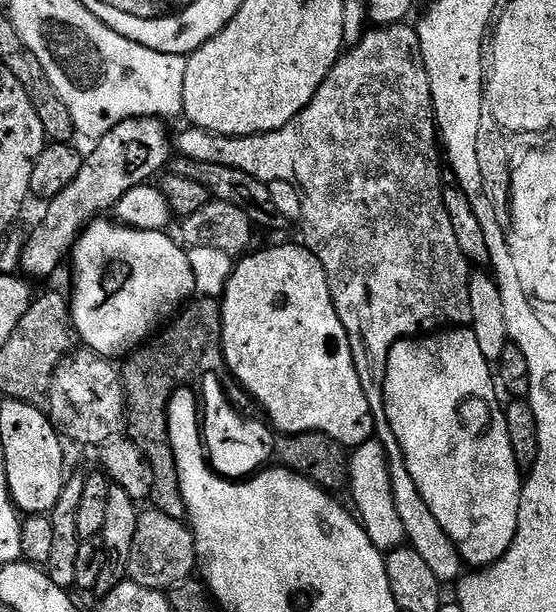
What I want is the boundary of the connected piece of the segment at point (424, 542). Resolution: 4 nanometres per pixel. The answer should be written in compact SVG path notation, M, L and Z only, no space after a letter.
M398 23L395 25L383 25L380 27L373 27L368 30L362 36L361 42L358 45L352 46L348 51L342 52L341 58L335 63L335 67L331 67L331 71L327 75L327 79L323 79L323 83L319 87L319 91L315 91L315 95L311 99L311 103L307 103L307 107L303 107L303 111L299 111L299 115L295 115L295 119L291 119L291 123L287 123L283 127L279 127L279 131L271 131L270 133L260 133L259 135L251 135L250 137L224 137L218 133L208 133L202 129L195 129L192 127L185 127L185 130L178 135L177 141L175 137L175 149L180 156L186 157L187 159L195 159L199 163L223 163L223 167L231 167L232 169L241 169L247 175L251 175L255 179L259 179L263 182L270 181L286 181L291 183L299 191L301 196L301 202L303 203L303 215L301 216L299 222L299 228L301 228L301 233L305 238L303 238L303 244L306 249L310 249L315 255L315 259L319 259L319 263L323 263L323 271L327 271L327 283L331 287L331 299L335 303L335 311L339 315L339 319L343 323L343 327L347 331L347 339L351 343L351 351L353 352L353 358L355 359L355 371L359 371L359 383L363 383L363 395L367 395L367 403L371 407L373 412L373 423L375 426L375 437L376 440L381 442L382 448L385 449L385 456L389 459L389 478L391 479L391 491L393 492L393 498L395 499L395 511L399 511L399 519L403 519L403 531L405 532L405 541L407 542L408 548L419 551L419 556L427 562L427 568L430 569L435 575L435 579L442 583L456 583L461 580L463 576L463 562L461 556L459 555L455 543L447 535L447 531L443 531L443 527L439 527L439 523L435 519L435 515L431 515L431 507L427 507L427 503L423 503L423 495L419 495L419 491L415 487L415 483L411 479L411 475L407 471L405 466L405 460L403 459L403 451L399 446L397 446L397 440L395 435L391 431L389 426L389 421L385 418L385 368L387 367L387 359L389 358L389 349L397 341L404 341L411 337L419 337L422 335L428 335L434 331L444 330L446 327L465 327L471 322L471 301L469 299L469 278L471 276L471 264L467 258L464 257L462 251L459 249L458 240L455 239L454 228L451 227L451 218L447 213L447 209L444 206L444 188L443 182L441 183L441 165L443 169L443 161L439 156L439 130L437 128L437 119L433 111L433 96L431 95L431 83L427 79L427 67L423 63L421 58L421 44L419 43L419 35L417 34L416 28L409 23Z

